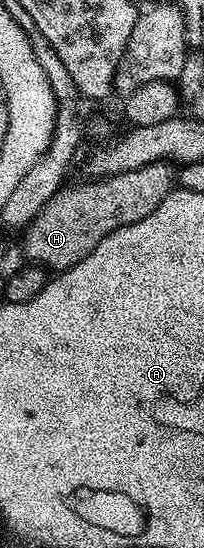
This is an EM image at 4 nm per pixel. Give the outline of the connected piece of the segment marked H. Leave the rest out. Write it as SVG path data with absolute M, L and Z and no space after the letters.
M163 161L85 182L75 187L63 185L25 228L22 251L29 262L57 273L84 261L84 257L88 257L88 253L92 253L92 249L96 249L108 233L124 225L144 221L148 213L156 210L164 197L175 190L176 171L169 162Z

